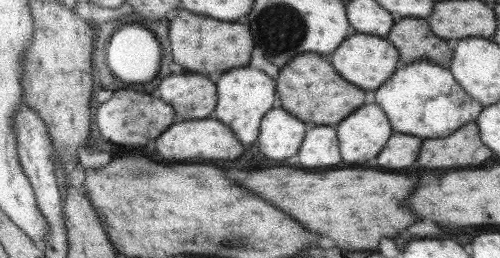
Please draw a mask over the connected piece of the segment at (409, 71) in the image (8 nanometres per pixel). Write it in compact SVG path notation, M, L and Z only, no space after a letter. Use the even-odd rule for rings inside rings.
M421 59L419 62L411 62L401 68L401 64L396 67L393 74L381 83L375 90L375 104L387 114L391 128L401 132L401 134L409 134L409 136L419 136L419 138L443 138L449 136L453 130L457 130L459 126L473 122L481 110L481 104L473 98L469 98L461 86L457 84L455 78L449 69L443 68L431 62L425 62Z

